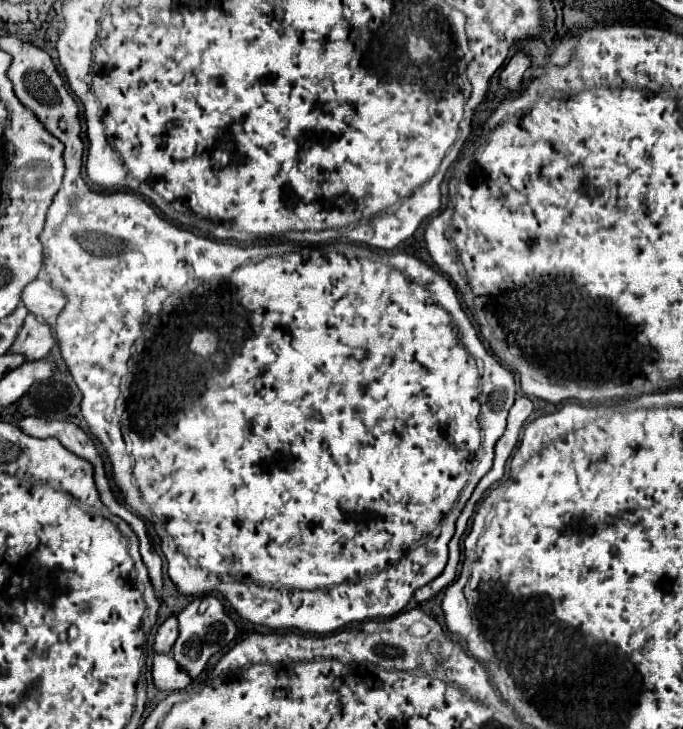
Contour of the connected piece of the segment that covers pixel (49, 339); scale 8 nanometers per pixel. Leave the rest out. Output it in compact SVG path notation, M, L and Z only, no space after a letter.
M28 314L24 320L24 326L8 350L10 354L22 354L26 356L26 362L34 362L38 358L44 358L54 346L52 330L46 322L42 322L38 316Z

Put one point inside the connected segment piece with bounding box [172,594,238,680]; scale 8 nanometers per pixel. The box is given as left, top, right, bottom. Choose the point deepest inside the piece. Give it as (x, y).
(205, 628)

